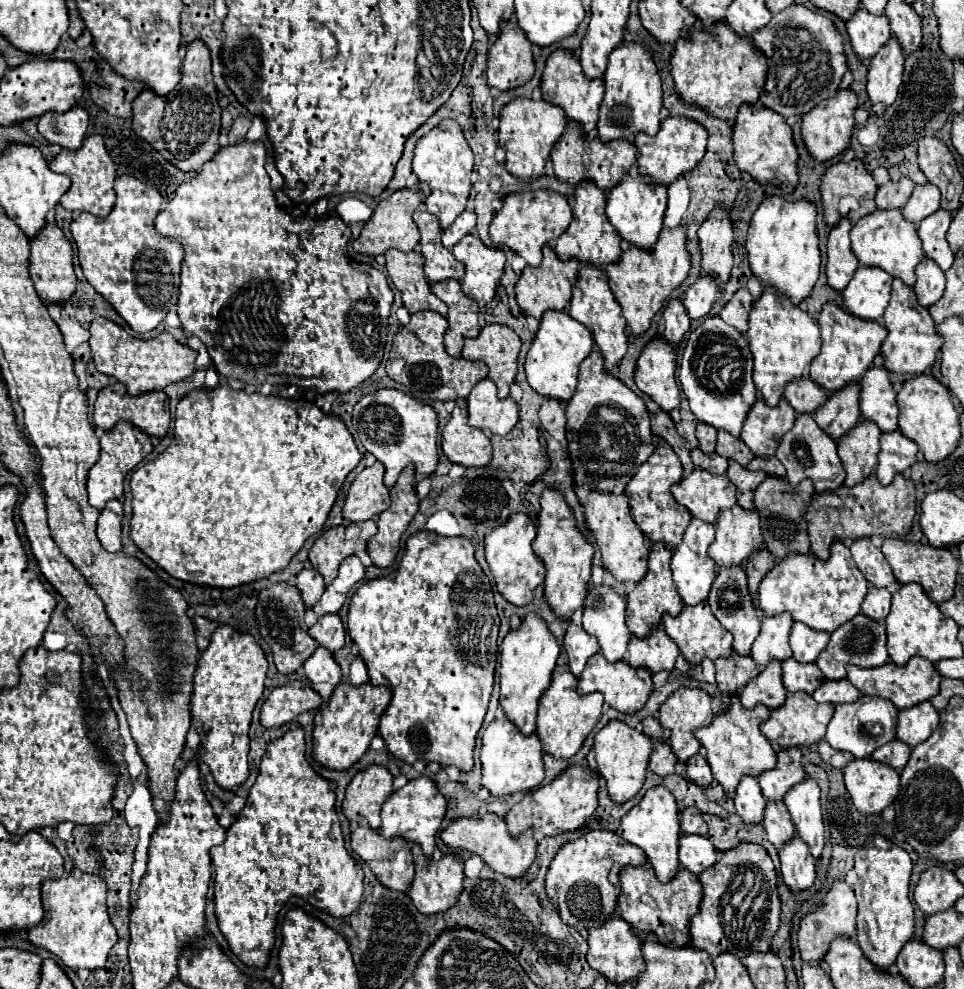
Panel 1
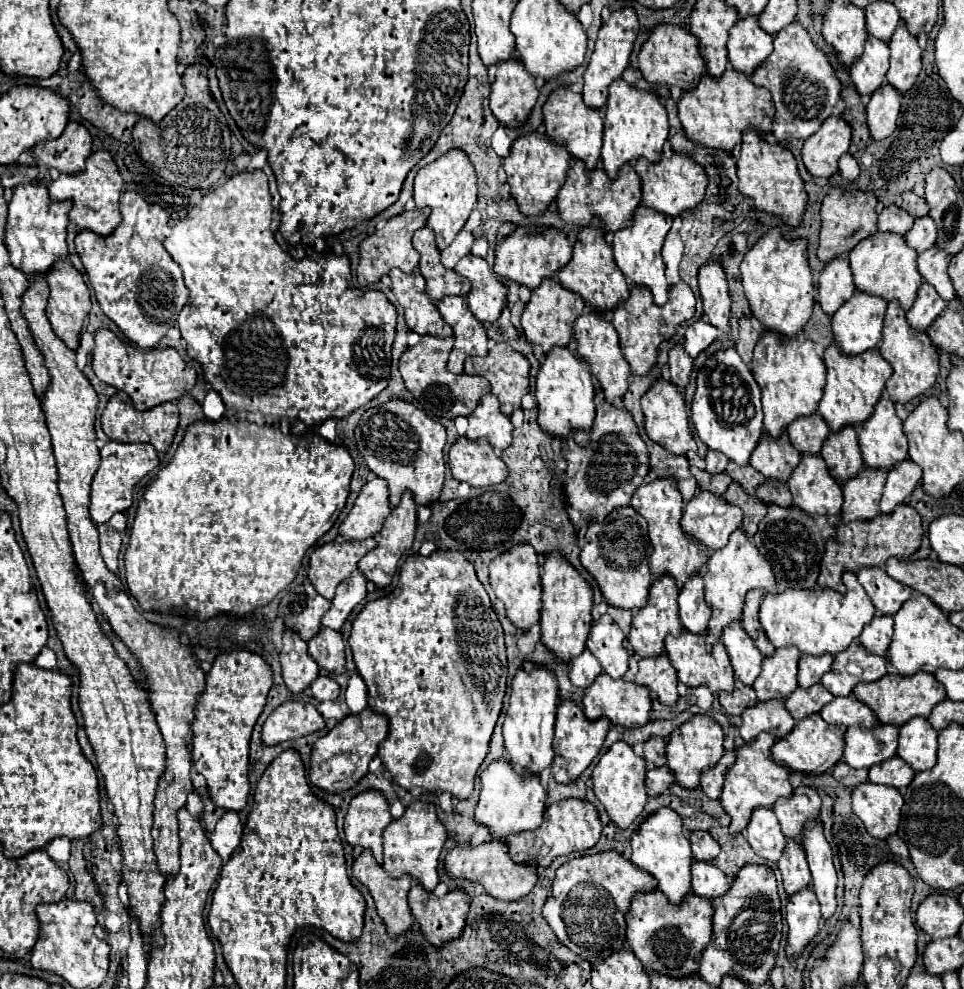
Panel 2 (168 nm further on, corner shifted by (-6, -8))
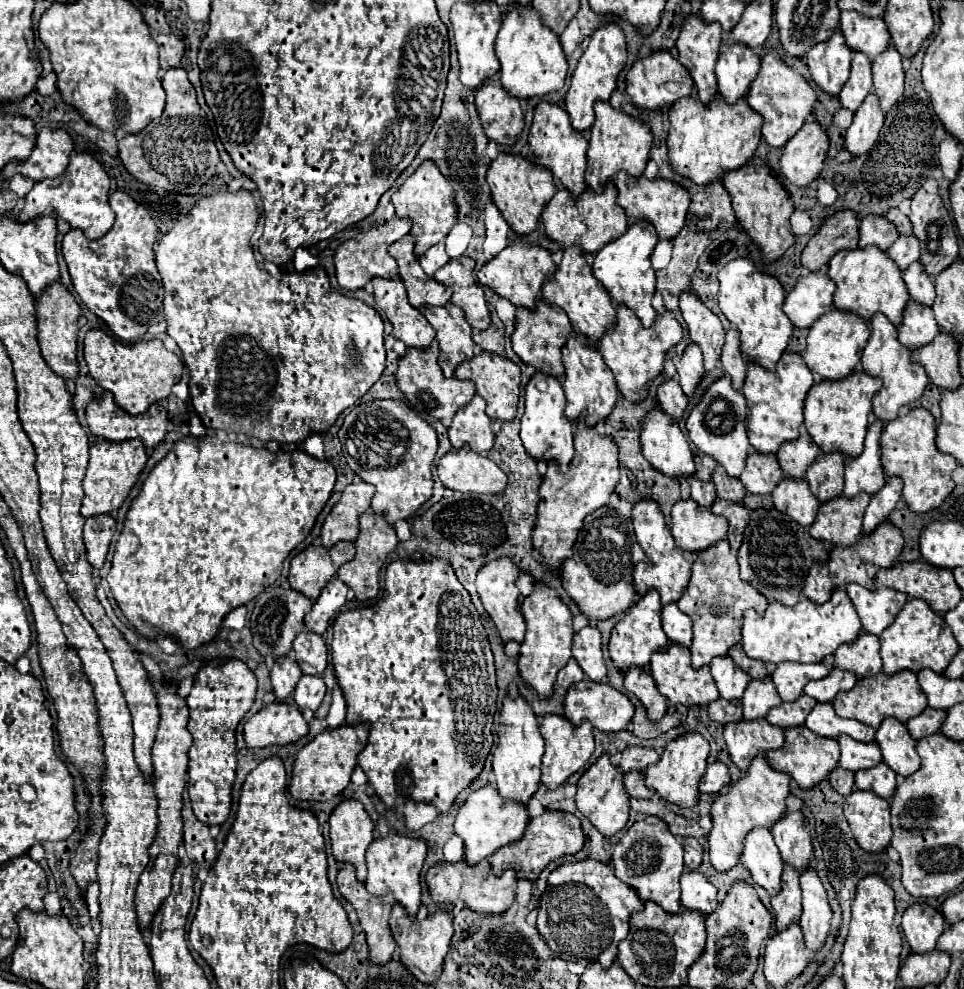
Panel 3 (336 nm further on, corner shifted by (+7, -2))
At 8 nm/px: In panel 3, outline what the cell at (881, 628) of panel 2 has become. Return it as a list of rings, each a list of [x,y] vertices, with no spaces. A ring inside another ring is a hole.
[[[859,632],[857,640],[851,644],[841,644],[837,648],[835,666],[841,670],[851,670],[857,678],[873,676],[881,672],[881,656],[879,656],[879,638],[871,632]]]

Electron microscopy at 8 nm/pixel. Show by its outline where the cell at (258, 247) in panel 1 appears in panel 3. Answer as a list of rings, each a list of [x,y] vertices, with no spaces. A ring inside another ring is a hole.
[[[221,188],[215,194],[207,198],[199,198],[199,202],[191,208],[191,212],[183,214],[177,218],[173,228],[161,238],[157,250],[155,250],[155,262],[159,268],[159,274],[163,278],[163,288],[165,288],[165,320],[167,320],[167,332],[169,336],[177,342],[183,354],[183,362],[191,370],[191,382],[189,382],[189,392],[191,392],[191,404],[195,412],[201,416],[207,428],[219,430],[223,428],[227,434],[249,434],[259,438],[261,442],[277,440],[281,444],[287,442],[301,442],[313,432],[325,432],[329,426],[335,424],[339,414],[353,406],[383,374],[385,370],[385,348],[383,348],[383,320],[381,314],[367,306],[363,300],[345,296],[345,294],[333,294],[329,276],[325,268],[317,266],[307,272],[281,272],[281,278],[273,278],[265,268],[259,268],[259,262],[255,260],[255,252],[251,246],[251,234],[255,230],[259,212],[255,198],[249,190],[241,188],[237,192],[231,192],[229,188]]]

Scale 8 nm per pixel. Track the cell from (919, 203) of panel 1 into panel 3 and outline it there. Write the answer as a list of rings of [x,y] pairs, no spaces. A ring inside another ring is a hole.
[[[915,234],[899,236],[893,246],[887,250],[887,254],[895,260],[895,264],[905,270],[913,260],[919,258],[919,240]]]

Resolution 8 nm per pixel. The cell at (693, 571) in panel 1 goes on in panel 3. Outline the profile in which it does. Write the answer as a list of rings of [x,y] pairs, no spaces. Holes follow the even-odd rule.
[[[669,602],[661,610],[663,630],[671,642],[691,646],[691,620],[677,608],[677,602]]]

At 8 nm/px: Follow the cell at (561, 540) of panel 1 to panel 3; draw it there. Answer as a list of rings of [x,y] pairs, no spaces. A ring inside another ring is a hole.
[[[533,582],[533,592],[525,598],[521,612],[525,616],[527,632],[521,642],[519,670],[529,686],[537,690],[539,696],[549,698],[553,694],[555,676],[571,658],[571,638],[573,638],[573,614],[569,606],[559,598],[555,588],[545,582]]]

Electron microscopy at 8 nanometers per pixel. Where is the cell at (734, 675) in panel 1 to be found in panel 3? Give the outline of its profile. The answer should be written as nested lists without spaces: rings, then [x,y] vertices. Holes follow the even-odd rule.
[[[717,698],[717,700],[707,704],[707,712],[709,712],[709,718],[719,722],[719,724],[729,724],[733,720],[743,720],[743,712],[741,712],[741,702],[739,700]]]

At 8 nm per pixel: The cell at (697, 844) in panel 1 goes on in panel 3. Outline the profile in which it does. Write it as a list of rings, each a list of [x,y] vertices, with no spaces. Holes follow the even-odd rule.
[[[687,870],[681,876],[681,902],[689,910],[709,914],[719,904],[717,888],[699,870]]]

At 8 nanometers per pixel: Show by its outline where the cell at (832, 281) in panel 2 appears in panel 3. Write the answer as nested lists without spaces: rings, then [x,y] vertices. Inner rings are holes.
[[[825,270],[801,276],[785,298],[785,314],[799,328],[809,328],[821,314],[833,308],[835,284]]]

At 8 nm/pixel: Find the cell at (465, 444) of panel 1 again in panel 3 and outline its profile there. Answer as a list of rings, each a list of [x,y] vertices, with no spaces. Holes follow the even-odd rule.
[[[469,446],[449,450],[437,464],[439,480],[459,492],[499,494],[507,484],[507,474],[487,456],[473,452]]]

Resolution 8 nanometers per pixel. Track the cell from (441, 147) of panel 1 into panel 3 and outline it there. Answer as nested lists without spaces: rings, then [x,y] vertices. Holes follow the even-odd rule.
[[[425,160],[401,184],[401,188],[397,188],[397,192],[393,194],[391,202],[395,204],[395,210],[397,210],[399,218],[411,218],[411,222],[413,222],[411,232],[417,238],[417,242],[415,242],[415,254],[417,256],[425,254],[433,244],[437,244],[439,240],[443,240],[451,232],[453,224],[457,222],[457,204],[455,204],[453,186],[441,174],[439,166],[433,160]]]

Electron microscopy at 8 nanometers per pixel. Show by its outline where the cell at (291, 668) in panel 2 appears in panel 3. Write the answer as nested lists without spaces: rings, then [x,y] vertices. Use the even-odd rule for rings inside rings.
[[[281,656],[275,660],[273,668],[271,668],[271,684],[273,684],[273,692],[279,700],[285,700],[297,686],[297,680],[301,678],[301,668],[299,664],[289,658],[289,656]]]

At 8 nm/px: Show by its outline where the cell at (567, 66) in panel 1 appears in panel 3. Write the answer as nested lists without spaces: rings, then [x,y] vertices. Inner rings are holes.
[[[543,100],[535,108],[533,124],[529,130],[529,160],[533,164],[545,166],[553,176],[573,194],[579,196],[585,190],[585,170],[587,170],[587,140],[581,132],[573,130],[569,114],[555,102]]]

